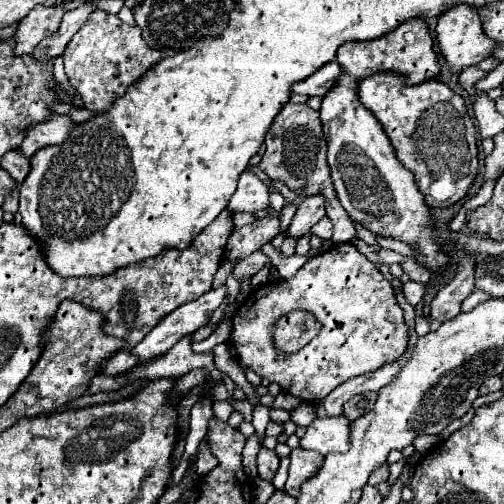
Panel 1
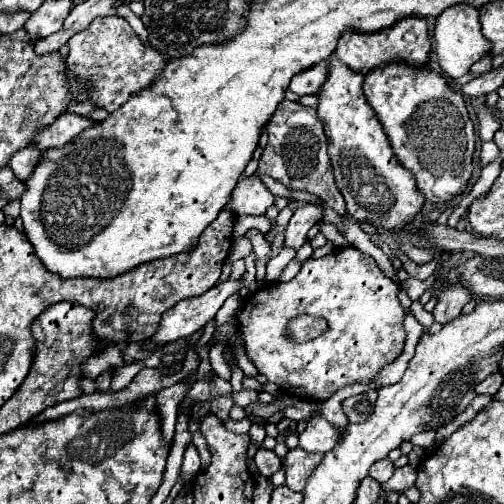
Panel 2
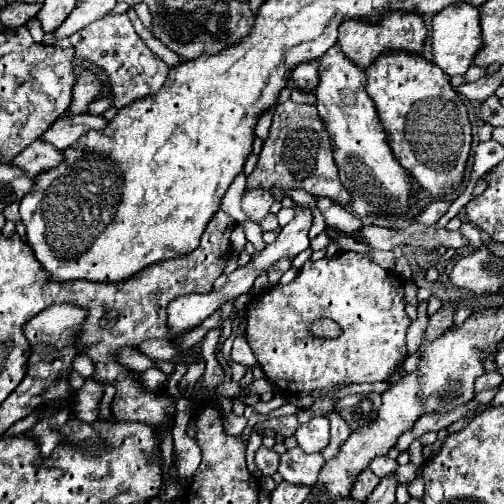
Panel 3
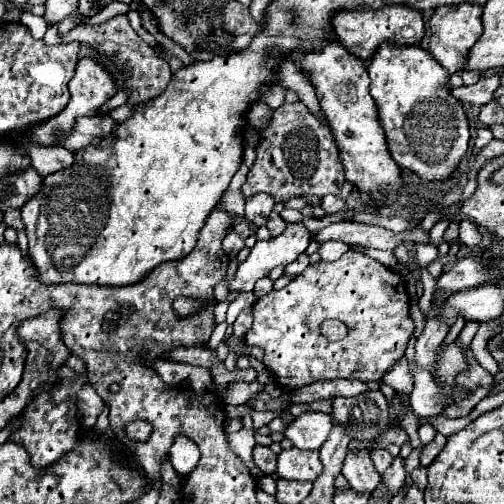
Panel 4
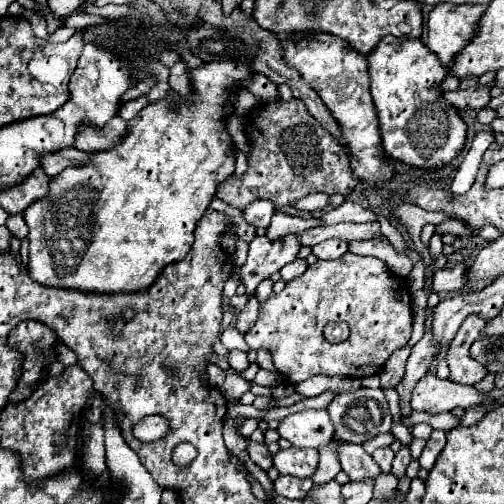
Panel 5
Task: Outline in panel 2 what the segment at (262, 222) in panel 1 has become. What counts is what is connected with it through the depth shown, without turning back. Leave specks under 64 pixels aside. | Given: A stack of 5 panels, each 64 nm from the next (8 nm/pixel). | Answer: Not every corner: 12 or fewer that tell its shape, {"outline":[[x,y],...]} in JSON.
{"outline":[[248,236],[234,238],[226,262],[236,262],[252,254]]}

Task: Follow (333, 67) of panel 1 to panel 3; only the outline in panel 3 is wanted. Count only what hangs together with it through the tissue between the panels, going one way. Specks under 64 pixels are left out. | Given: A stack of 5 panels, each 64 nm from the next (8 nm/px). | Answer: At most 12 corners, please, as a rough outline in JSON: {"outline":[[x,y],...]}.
{"outline":[[300,64],[292,72],[294,88],[314,92],[318,66]]}

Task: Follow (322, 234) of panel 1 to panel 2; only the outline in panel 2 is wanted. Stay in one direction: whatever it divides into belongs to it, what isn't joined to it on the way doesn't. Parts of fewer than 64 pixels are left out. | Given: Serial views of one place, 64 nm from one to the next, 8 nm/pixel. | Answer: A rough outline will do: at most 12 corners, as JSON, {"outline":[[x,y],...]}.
{"outline":[[321,221],[320,232],[336,248],[350,246],[331,223]]}

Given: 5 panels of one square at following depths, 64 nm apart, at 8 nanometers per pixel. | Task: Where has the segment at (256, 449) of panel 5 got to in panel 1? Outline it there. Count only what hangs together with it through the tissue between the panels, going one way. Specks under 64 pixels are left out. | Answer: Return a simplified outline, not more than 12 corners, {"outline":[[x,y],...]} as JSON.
{"outline":[[274,450],[258,452],[258,476],[272,482],[280,458]]}

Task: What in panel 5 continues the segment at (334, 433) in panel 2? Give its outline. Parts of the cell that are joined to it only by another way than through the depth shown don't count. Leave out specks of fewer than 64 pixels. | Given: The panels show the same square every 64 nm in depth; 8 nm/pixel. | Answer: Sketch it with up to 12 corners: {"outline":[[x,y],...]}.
{"outline":[[326,410],[284,418],[278,434],[298,448],[322,448],[334,428]]}

